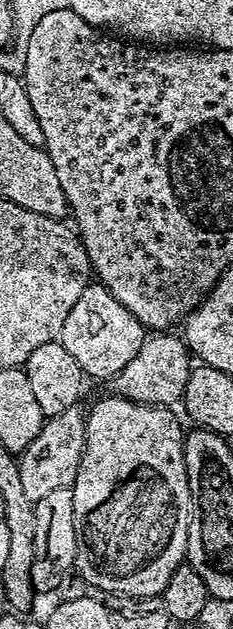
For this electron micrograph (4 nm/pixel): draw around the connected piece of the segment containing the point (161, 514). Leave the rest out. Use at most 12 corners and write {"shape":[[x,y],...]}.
{"shape":[[87,408],[75,570],[163,596],[188,554],[175,410]]}

